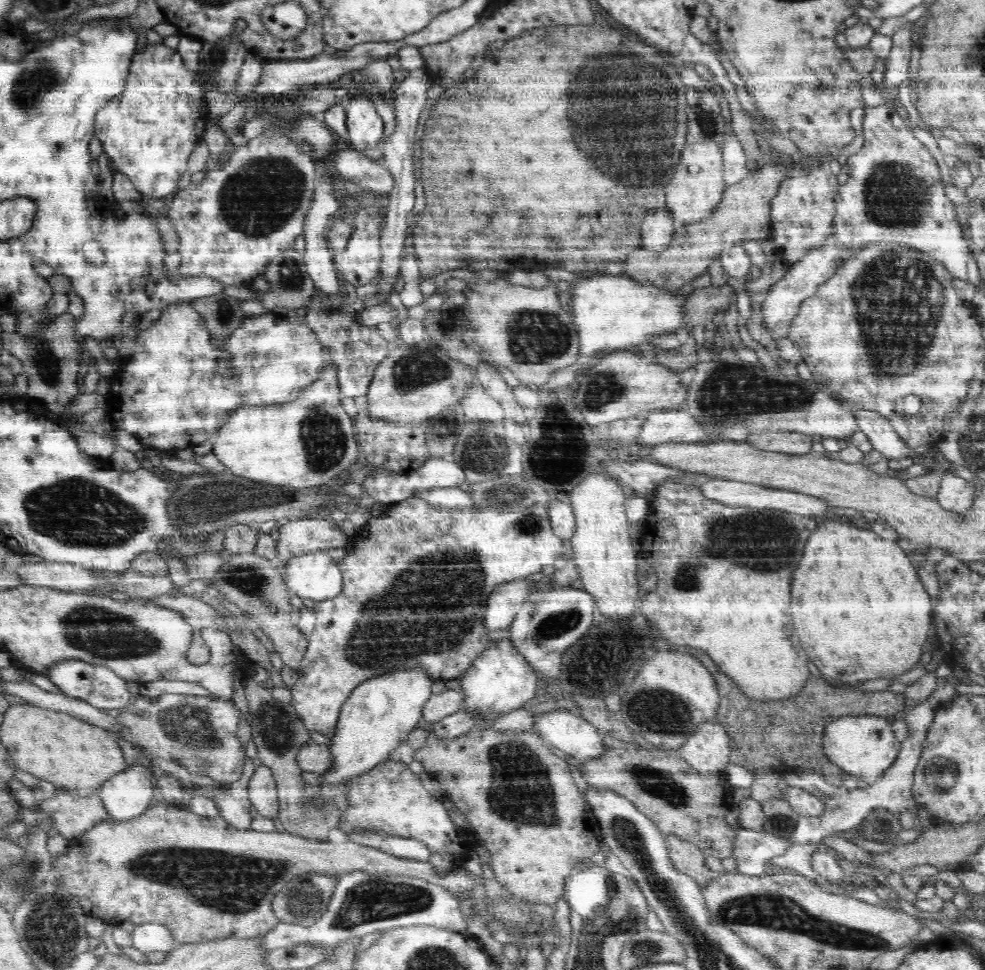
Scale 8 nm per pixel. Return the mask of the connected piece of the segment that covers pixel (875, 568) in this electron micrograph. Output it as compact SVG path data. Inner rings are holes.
M824 522L808 538L804 556L794 570L790 610L802 646L820 672L844 685L855 686L865 680L891 678L912 670L922 656L922 644L928 640L933 609L930 596L898 544L862 527Z

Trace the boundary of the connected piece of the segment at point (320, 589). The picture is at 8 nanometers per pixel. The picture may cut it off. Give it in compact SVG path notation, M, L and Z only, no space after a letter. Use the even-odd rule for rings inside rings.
M320 549L312 552L304 552L300 556L290 558L284 565L286 571L287 589L293 595L299 596L301 599L310 599L315 601L334 598L342 592L343 576L332 557L328 555L328 550Z

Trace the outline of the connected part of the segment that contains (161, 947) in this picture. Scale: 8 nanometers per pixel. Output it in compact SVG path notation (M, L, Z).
M140 924L132 932L132 946L140 952L169 952L178 945L170 929L162 924Z

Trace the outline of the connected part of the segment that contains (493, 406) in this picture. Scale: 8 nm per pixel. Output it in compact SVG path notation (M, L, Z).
M470 386L462 400L462 408L465 420L500 420L502 416L502 406L492 400L482 386Z

